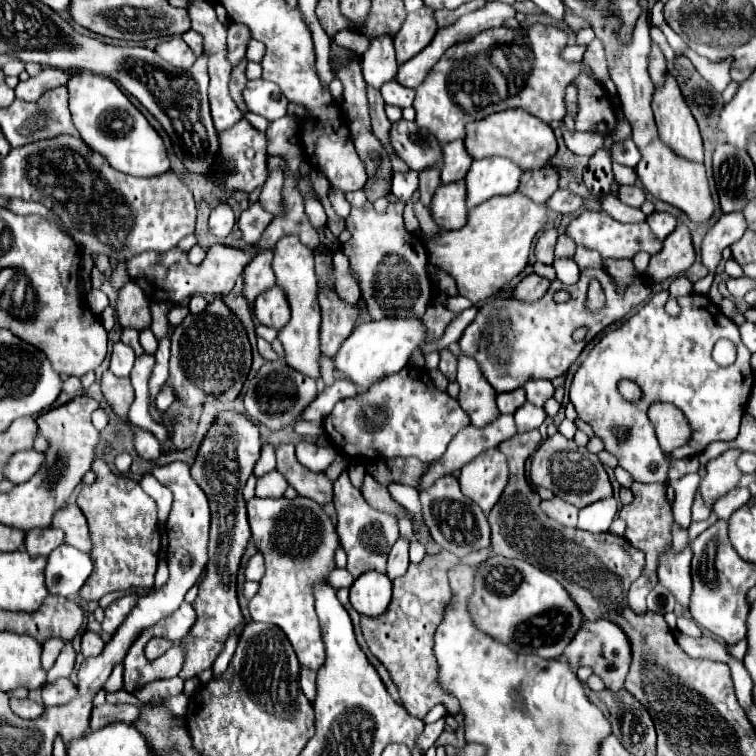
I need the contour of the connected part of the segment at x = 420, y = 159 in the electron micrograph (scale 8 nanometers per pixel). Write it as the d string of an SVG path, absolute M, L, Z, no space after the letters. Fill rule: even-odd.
M397 120L391 124L389 140L393 152L413 170L421 172L429 166L441 166L441 144L435 140L433 134L419 128L415 122Z

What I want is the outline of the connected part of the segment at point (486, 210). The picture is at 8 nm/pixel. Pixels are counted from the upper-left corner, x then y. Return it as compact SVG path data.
M513 192L507 196L495 196L495 198L479 204L477 208L471 208L467 224L463 228L449 230L449 232L443 230L435 236L429 236L427 238L429 262L435 264L439 270L447 272L455 280L461 296L469 298L473 304L481 302L487 296L499 292L509 280L513 280L527 266L533 238L539 230L543 230L545 222L547 222L547 206L545 204L535 204L519 192Z

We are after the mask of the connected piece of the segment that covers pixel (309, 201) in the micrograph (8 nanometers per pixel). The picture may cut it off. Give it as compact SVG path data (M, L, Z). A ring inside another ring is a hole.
M311 196L305 198L305 212L307 212L307 216L309 216L309 220L311 220L311 224L315 228L325 226L325 220L327 220L325 210L323 210L323 206L315 198L311 198Z

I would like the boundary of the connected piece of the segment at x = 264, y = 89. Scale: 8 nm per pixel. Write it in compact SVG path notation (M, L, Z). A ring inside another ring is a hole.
M249 80L243 90L243 100L249 112L255 112L269 122L287 114L287 98L283 98L279 86L267 80Z

